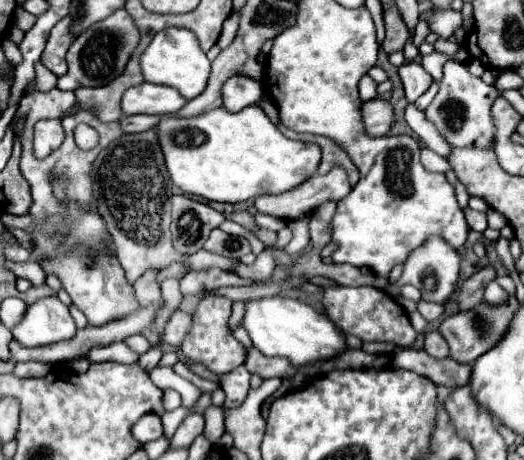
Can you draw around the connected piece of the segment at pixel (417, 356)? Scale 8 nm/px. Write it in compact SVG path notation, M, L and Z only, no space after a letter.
M403 348L395 352L391 360L393 370L411 370L417 372L419 376L431 380L437 386L447 386L447 388L457 388L465 386L471 378L471 366L469 364L459 364L451 358L437 360L429 356L425 350L415 350L415 348Z

